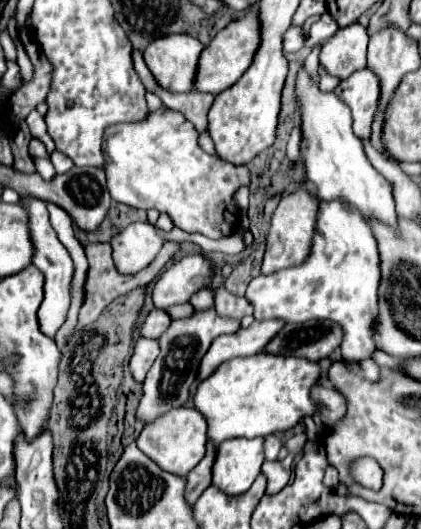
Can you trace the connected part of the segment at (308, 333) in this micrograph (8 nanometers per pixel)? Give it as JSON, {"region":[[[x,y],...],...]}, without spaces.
{"region":[[[309,320],[303,324],[285,324],[271,342],[263,348],[263,352],[295,356],[305,360],[321,360],[327,358],[341,344],[343,330],[329,320]]]}

